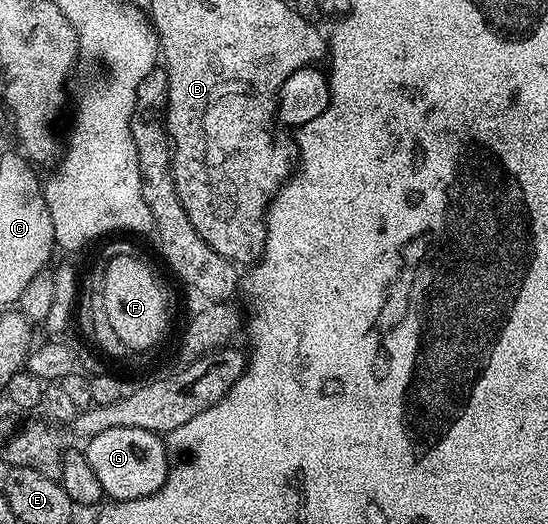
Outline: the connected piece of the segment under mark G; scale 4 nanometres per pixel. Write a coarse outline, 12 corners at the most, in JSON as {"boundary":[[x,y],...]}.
{"boundary":[[112,427],[84,452],[111,502],[160,491],[165,440]]}

